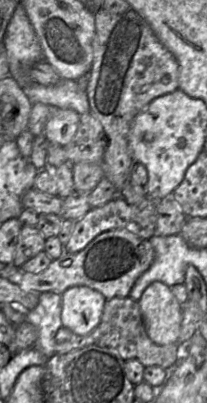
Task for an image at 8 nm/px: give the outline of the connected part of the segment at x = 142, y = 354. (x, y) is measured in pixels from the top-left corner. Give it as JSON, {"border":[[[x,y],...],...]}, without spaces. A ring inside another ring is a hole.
{"border":[[[129,297],[106,299],[99,324],[87,335],[77,335],[63,326],[56,332],[56,354],[68,353],[87,346],[108,347],[117,351],[125,361],[137,359],[145,367],[154,365],[165,370],[173,369],[181,360],[180,344],[158,345],[149,338],[139,303]]]}

